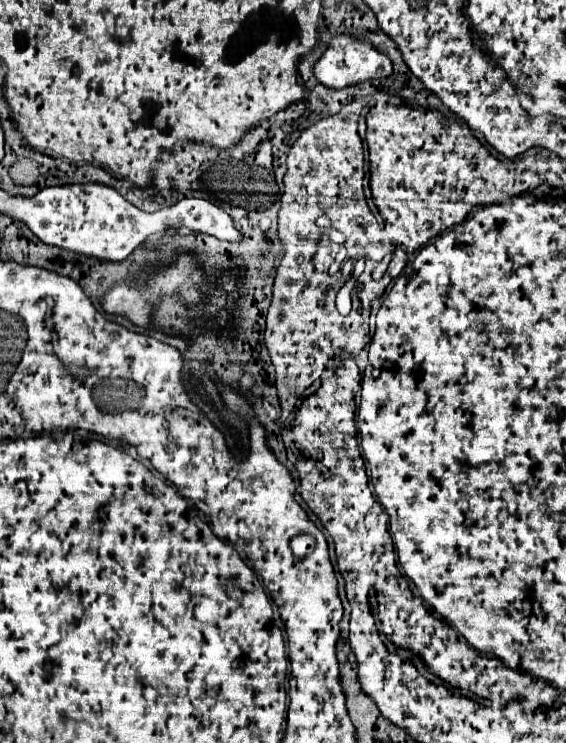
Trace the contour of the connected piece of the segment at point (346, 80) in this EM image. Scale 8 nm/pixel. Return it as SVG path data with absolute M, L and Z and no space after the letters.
M342 35L342 37L336 37L336 39L330 41L326 53L320 57L320 61L314 67L314 75L322 85L340 89L340 87L362 83L362 81L368 81L368 79L390 77L392 75L392 63L384 53L376 51L370 43Z

